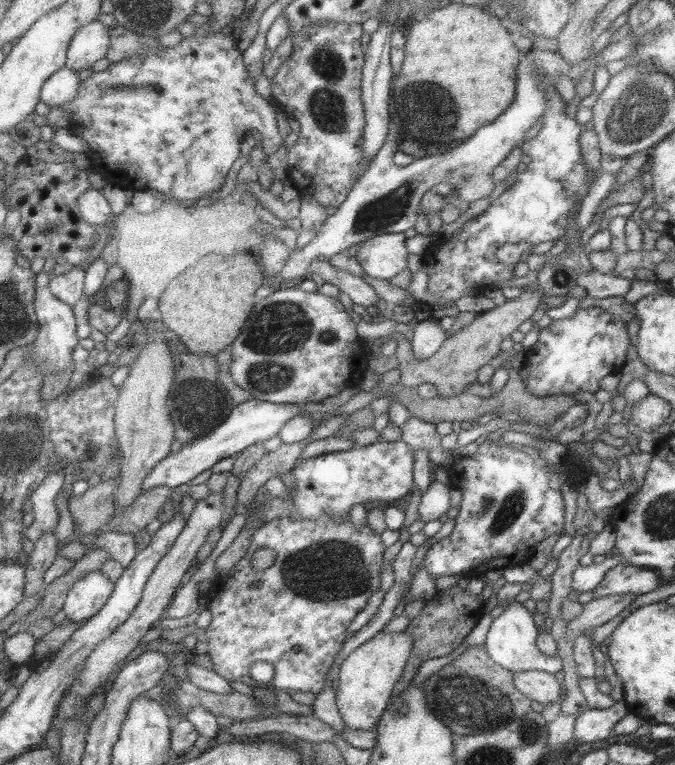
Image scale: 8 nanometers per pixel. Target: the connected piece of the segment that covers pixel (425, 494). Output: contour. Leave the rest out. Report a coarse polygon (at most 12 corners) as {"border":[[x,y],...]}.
{"border":[[436,480],[420,494],[424,523],[449,510],[449,489]]}

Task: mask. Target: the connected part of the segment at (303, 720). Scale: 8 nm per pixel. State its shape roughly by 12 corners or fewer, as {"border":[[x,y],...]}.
{"border":[[313,714],[259,719],[217,718],[243,740],[289,732],[307,742],[332,742],[336,730]]}

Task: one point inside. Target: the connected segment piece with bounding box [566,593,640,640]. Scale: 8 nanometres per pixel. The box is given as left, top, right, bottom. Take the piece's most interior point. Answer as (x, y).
(596, 612)

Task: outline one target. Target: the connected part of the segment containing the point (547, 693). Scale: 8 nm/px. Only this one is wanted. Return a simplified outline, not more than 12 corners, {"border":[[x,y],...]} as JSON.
{"border":[[537,670],[513,673],[521,694],[543,707],[564,693],[553,674]]}

